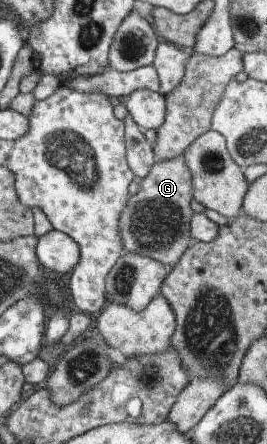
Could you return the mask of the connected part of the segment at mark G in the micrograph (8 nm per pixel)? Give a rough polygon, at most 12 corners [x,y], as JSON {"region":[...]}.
{"region":[[153,163],[120,212],[122,254],[172,269],[191,238],[191,173]]}

